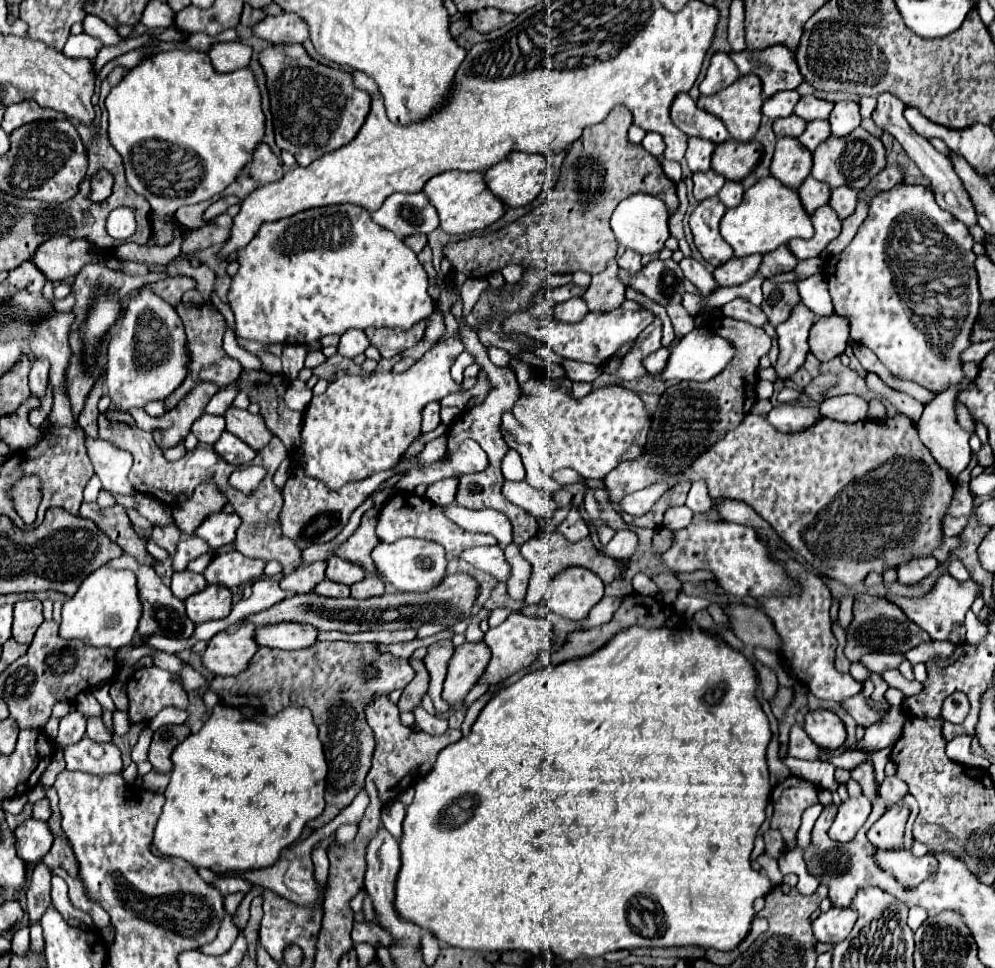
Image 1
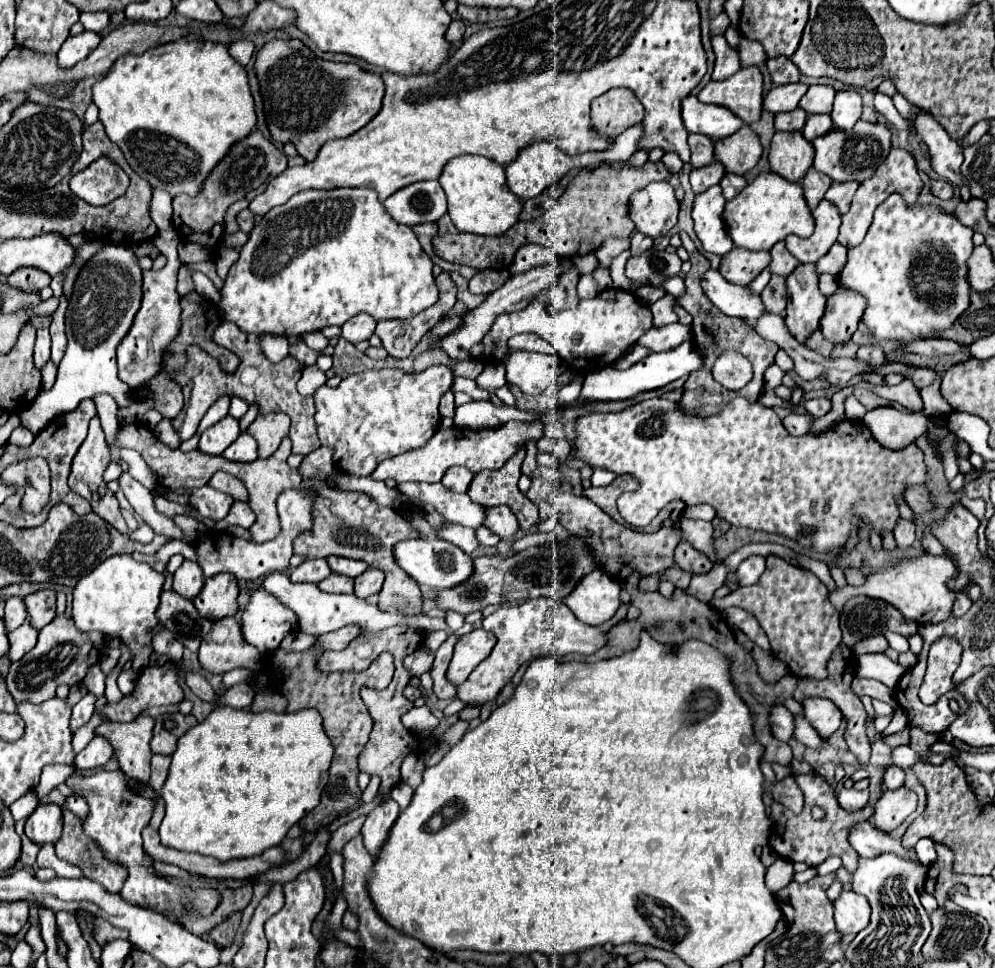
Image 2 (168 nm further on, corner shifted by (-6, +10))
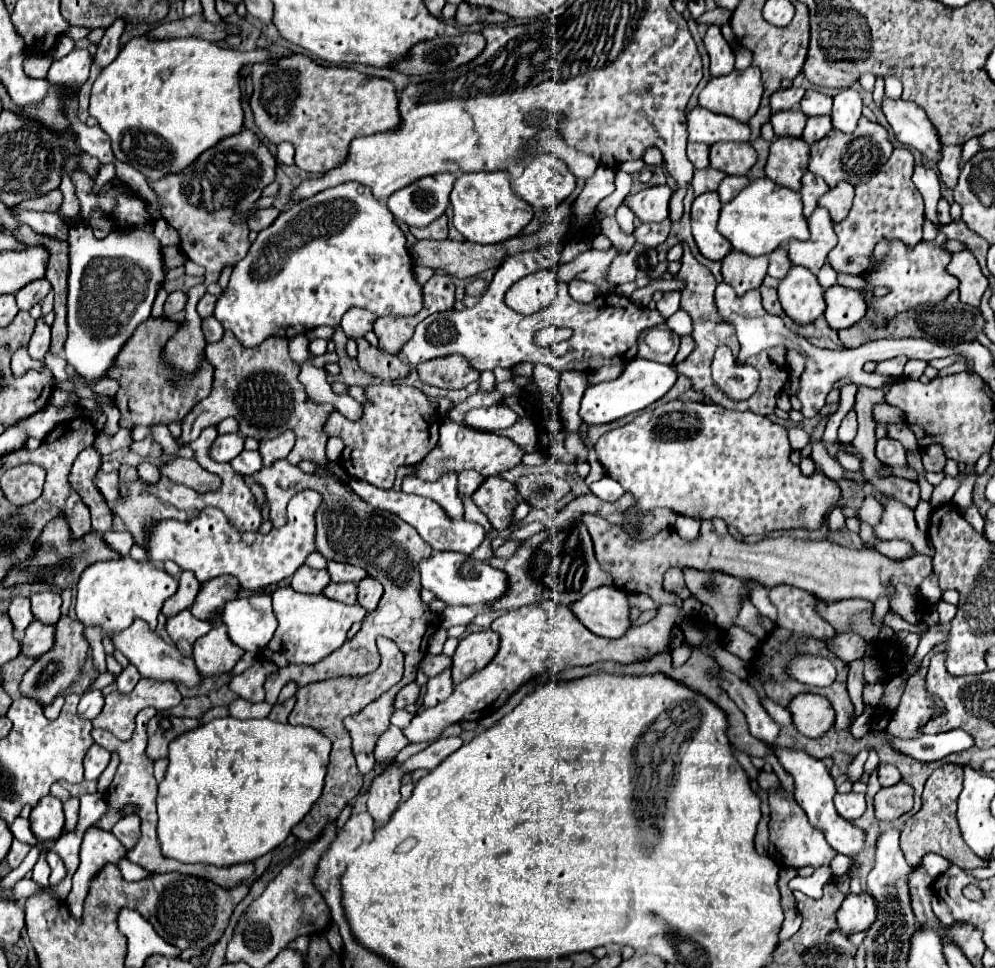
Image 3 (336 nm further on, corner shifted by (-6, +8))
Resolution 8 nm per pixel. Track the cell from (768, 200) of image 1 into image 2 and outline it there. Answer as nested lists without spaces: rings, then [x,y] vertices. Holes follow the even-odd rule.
[[[772,171],[760,173],[740,195],[728,201],[722,217],[734,245],[748,251],[770,251],[774,243],[786,239],[790,233],[808,237],[814,231],[814,217],[804,201],[802,185],[790,183]]]

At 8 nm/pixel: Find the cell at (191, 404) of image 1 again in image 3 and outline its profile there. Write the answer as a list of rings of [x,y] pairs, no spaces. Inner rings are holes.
[[[226,331],[222,341],[208,343],[208,361],[214,367],[214,385],[210,397],[194,406],[181,421],[181,440],[190,443],[198,439],[202,429],[210,425],[218,425],[226,417],[236,417],[242,437],[254,437],[256,441],[274,439],[284,431],[294,431],[295,445],[287,460],[298,465],[304,459],[310,459],[318,465],[324,465],[326,459],[326,441],[324,423],[336,407],[328,407],[328,403],[314,403],[304,395],[304,385],[298,381],[300,365],[294,363],[288,355],[288,339],[284,337],[268,337],[264,343],[256,347],[244,347],[232,331]]]

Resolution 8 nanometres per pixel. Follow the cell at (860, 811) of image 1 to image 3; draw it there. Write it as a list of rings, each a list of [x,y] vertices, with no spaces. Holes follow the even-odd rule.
[[[844,793],[844,795],[836,795],[834,797],[834,805],[836,805],[836,811],[840,817],[844,817],[846,821],[856,821],[864,809],[866,809],[866,801],[864,801],[864,795],[862,793]]]

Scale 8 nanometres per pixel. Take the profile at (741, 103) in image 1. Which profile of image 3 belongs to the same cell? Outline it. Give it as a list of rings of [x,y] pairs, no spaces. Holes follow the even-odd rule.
[[[752,65],[744,71],[732,71],[726,77],[712,77],[698,97],[700,107],[744,123],[758,111],[760,99],[760,69]]]

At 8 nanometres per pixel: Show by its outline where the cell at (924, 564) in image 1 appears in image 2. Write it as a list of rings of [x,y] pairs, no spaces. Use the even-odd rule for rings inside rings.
[[[900,519],[894,529],[894,539],[896,539],[896,545],[900,551],[908,551],[912,547],[912,543],[916,541],[916,525],[912,521]]]

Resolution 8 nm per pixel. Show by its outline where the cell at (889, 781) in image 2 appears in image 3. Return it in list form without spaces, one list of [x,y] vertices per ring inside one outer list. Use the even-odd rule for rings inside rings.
[[[880,763],[878,765],[878,781],[882,787],[890,787],[890,785],[896,785],[900,781],[900,771],[894,767],[894,765],[884,765]]]

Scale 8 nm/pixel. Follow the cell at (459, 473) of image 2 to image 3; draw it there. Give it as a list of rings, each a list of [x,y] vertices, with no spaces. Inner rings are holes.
[[[460,471],[458,473],[458,491],[464,495],[472,495],[482,483],[484,483],[484,477],[476,475],[476,471]]]

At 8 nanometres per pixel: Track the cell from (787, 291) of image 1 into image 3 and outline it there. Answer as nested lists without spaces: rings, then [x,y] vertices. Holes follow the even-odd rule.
[[[762,285],[758,291],[762,295],[762,307],[764,307],[764,311],[768,311],[770,315],[782,315],[784,313],[782,307],[780,307],[780,303],[778,303],[776,289],[770,289],[770,287]]]

